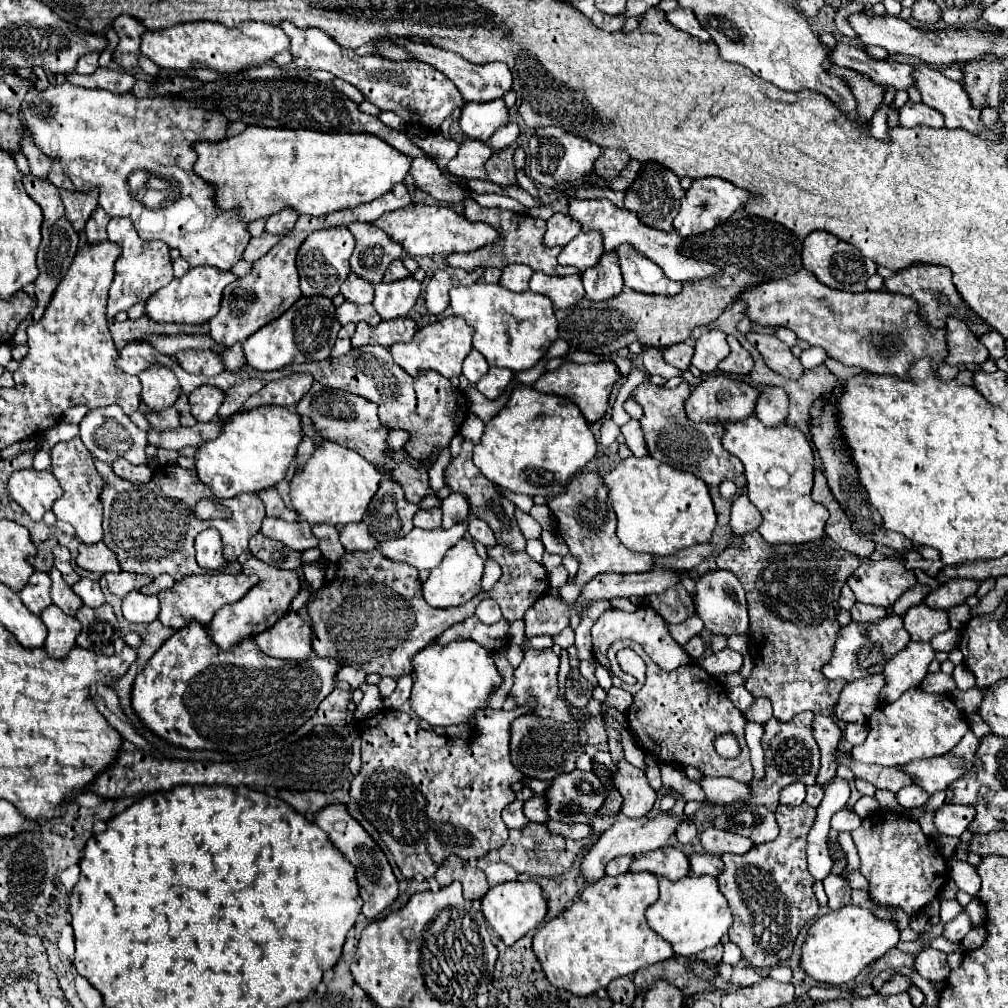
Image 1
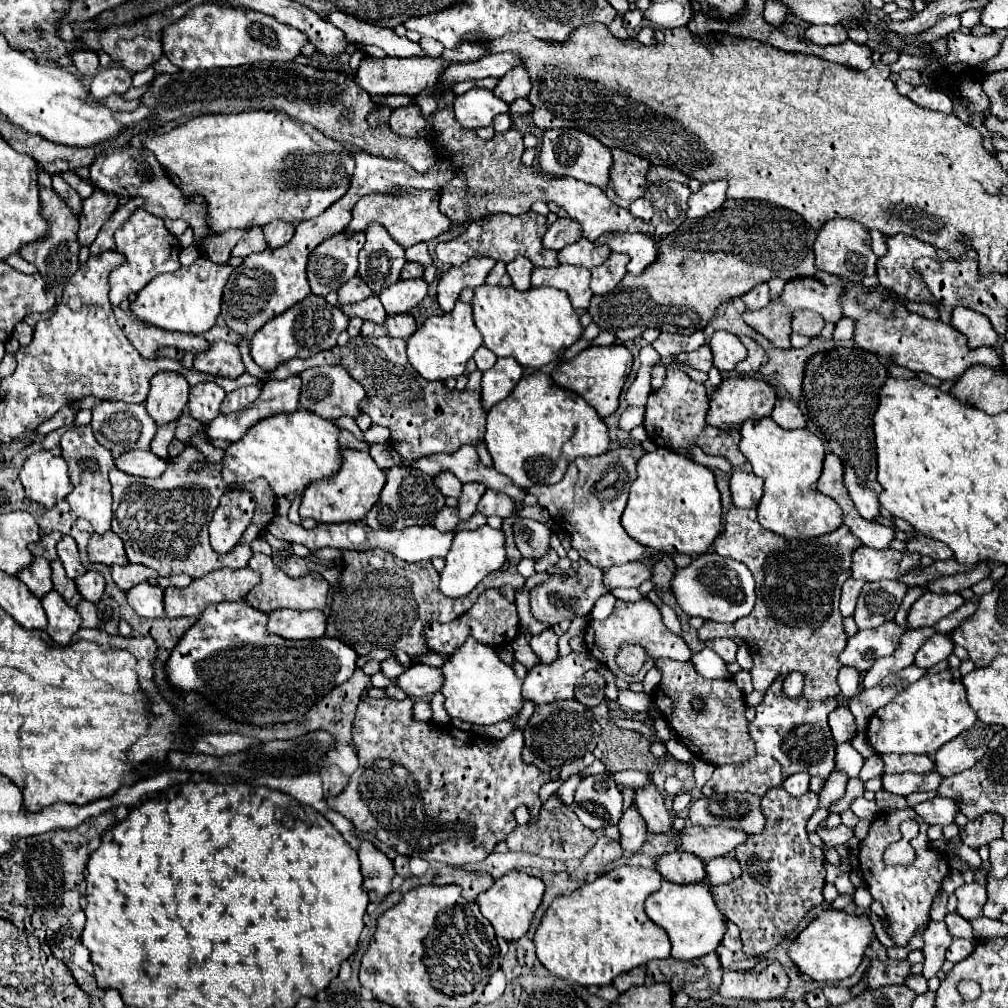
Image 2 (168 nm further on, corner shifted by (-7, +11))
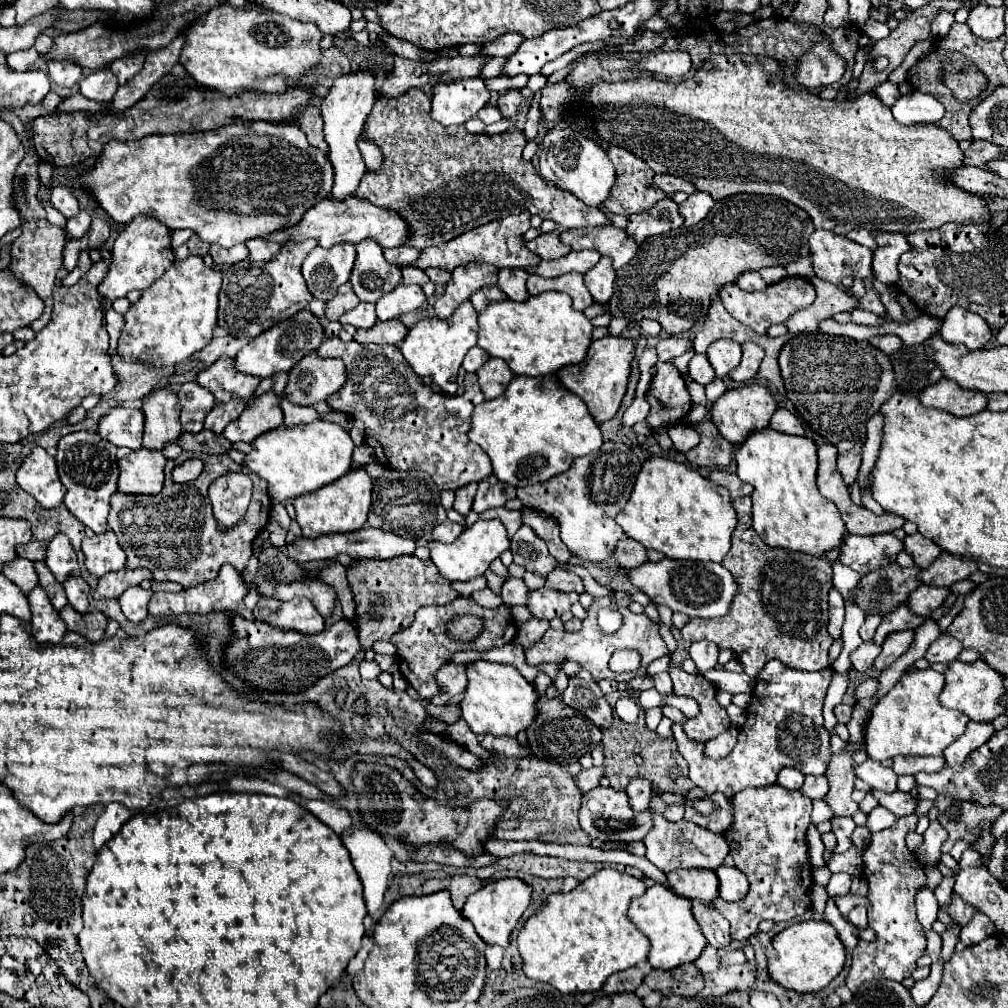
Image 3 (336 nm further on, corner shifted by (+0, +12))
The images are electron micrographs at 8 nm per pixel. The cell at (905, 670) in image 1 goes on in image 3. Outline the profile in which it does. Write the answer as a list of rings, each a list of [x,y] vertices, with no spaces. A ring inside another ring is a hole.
[[[943,634],[937,642],[933,642],[925,654],[925,658],[933,664],[933,662],[951,662],[951,660],[957,660],[957,656],[961,654],[963,646],[957,638],[949,636],[949,634]]]

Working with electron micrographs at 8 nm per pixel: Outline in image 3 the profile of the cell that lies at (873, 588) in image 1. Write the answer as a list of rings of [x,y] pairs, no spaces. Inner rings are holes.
[[[891,532],[871,536],[847,534],[839,552],[839,562],[859,574],[867,574],[885,566],[885,562],[895,562],[895,556],[901,550],[903,542]]]

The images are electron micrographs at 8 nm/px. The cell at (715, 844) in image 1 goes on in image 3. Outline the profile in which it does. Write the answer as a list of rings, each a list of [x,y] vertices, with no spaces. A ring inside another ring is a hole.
[[[653,812],[653,828],[645,836],[643,844],[647,846],[645,858],[649,862],[653,862],[657,868],[661,868],[665,874],[671,870],[677,870],[677,868],[717,870],[729,854],[729,846],[719,834],[713,834],[711,830],[705,830],[705,828],[701,828],[693,822],[687,822],[687,820],[669,822],[657,812]]]

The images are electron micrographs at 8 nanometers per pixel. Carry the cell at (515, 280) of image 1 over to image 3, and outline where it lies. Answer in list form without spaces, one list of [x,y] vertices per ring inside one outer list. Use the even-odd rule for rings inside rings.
[[[503,268],[499,270],[499,288],[507,294],[509,300],[521,302],[529,298],[529,292],[525,288],[527,282],[527,272],[521,268]]]

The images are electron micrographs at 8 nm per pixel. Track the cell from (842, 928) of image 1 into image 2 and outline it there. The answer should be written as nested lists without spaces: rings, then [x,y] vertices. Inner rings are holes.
[[[828,909],[822,911],[790,945],[790,959],[800,967],[800,971],[818,981],[818,983],[834,983],[840,979],[850,977],[858,965],[862,963],[864,951],[872,945],[872,941],[876,939],[874,933],[874,925],[870,921],[870,917],[866,915],[856,915],[856,913],[848,913],[848,911],[840,911],[840,909]]]

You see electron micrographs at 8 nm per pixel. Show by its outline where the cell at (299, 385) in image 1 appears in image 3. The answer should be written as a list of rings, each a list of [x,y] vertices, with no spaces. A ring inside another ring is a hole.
[[[275,392],[261,394],[247,410],[243,410],[241,418],[231,422],[223,436],[229,442],[253,442],[259,434],[275,430],[283,426],[283,410]]]

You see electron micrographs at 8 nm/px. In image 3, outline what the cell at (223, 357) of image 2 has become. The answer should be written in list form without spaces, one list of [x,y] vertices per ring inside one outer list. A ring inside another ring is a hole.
[[[219,358],[213,366],[197,376],[197,382],[215,396],[217,404],[225,404],[231,398],[255,400],[255,388],[261,380],[237,372],[233,368],[233,360]]]

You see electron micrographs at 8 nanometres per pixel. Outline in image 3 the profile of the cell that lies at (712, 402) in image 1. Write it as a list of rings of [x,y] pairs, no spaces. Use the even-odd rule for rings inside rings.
[[[747,384],[743,390],[727,390],[709,410],[711,422],[719,428],[721,436],[729,440],[731,444],[743,444],[743,440],[749,436],[749,432],[763,430],[769,426],[771,416],[777,410],[777,402],[771,396],[771,392],[761,384]]]

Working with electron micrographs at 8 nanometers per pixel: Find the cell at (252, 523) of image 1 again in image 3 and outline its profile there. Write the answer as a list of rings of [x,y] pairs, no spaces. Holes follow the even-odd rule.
[[[183,452],[177,460],[169,460],[167,466],[165,466],[165,486],[163,486],[163,492],[157,494],[157,496],[135,496],[135,494],[121,494],[121,492],[113,494],[111,514],[109,514],[109,528],[117,534],[119,544],[121,544],[121,548],[127,554],[127,568],[131,568],[131,570],[133,568],[149,568],[153,572],[155,580],[159,580],[159,582],[177,582],[183,588],[193,588],[193,586],[197,586],[201,582],[213,580],[223,564],[231,564],[239,572],[245,570],[249,558],[253,556],[253,548],[251,548],[253,540],[265,528],[265,524],[269,520],[271,504],[269,504],[269,498],[267,498],[267,482],[261,480],[257,474],[251,474],[255,490],[253,490],[253,498],[251,498],[251,504],[247,508],[247,514],[235,526],[231,526],[227,530],[221,530],[217,526],[217,520],[211,514],[211,502],[209,502],[209,496],[207,496],[207,488],[221,474],[227,474],[227,472],[245,472],[245,474],[249,474],[249,470],[247,470],[247,466],[233,462],[227,454],[219,454],[219,456],[203,454],[203,474],[197,480],[187,482],[187,484],[173,482],[171,470],[177,464],[185,462],[185,460],[199,458],[199,456],[201,454]]]

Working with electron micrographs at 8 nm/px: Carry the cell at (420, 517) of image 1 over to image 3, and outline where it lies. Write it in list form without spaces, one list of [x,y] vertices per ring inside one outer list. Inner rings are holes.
[[[445,520],[443,524],[439,524],[439,526],[433,530],[433,540],[435,540],[435,542],[449,544],[449,542],[453,542],[461,532],[463,532],[463,526],[461,526],[461,524],[453,524],[451,520]]]

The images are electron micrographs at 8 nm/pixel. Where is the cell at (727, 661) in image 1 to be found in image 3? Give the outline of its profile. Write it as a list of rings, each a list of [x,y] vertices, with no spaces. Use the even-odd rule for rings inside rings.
[[[693,642],[691,644],[691,660],[695,662],[695,666],[699,668],[701,674],[705,674],[707,670],[713,670],[717,666],[717,656],[719,656],[719,648],[713,642]]]

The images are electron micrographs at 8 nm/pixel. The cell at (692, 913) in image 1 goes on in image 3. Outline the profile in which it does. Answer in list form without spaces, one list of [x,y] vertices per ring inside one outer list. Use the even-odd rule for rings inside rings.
[[[653,884],[651,888],[647,888],[643,896],[633,898],[627,918],[637,926],[637,930],[641,930],[649,938],[651,948],[647,960],[653,968],[671,970],[681,964],[695,962],[707,944],[699,924],[693,920],[691,900],[673,894],[669,888],[661,884]]]

